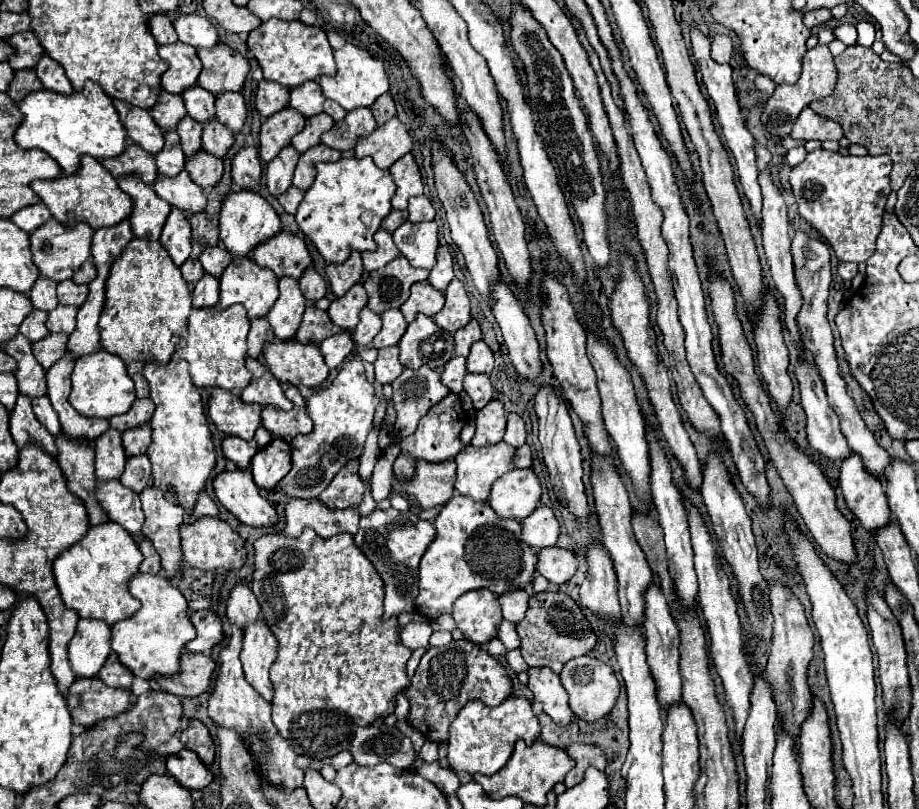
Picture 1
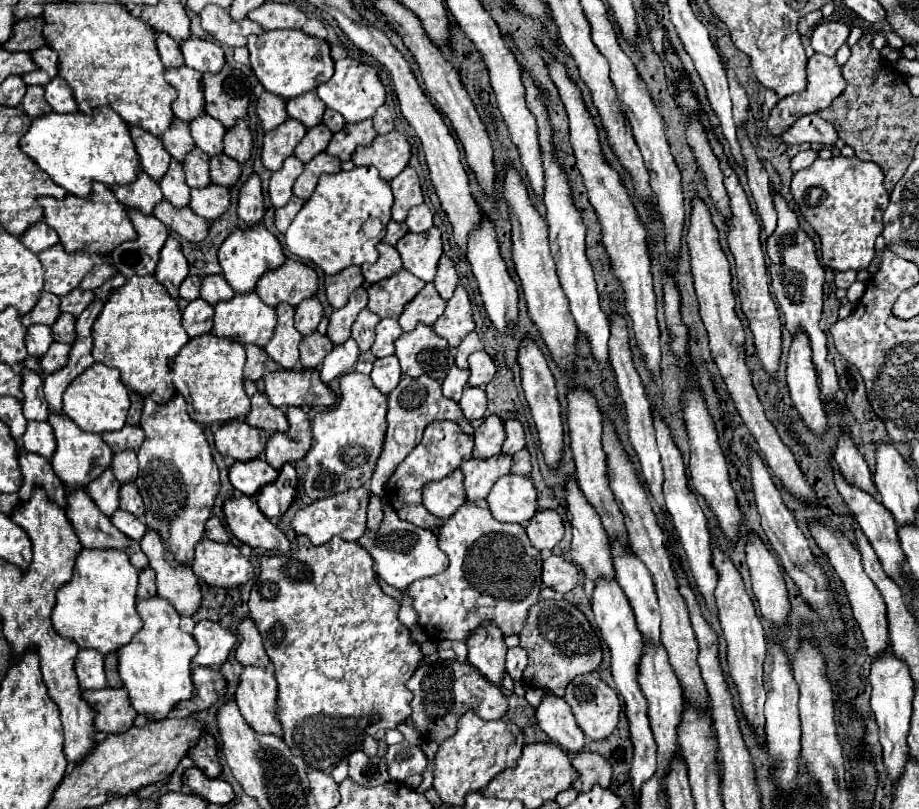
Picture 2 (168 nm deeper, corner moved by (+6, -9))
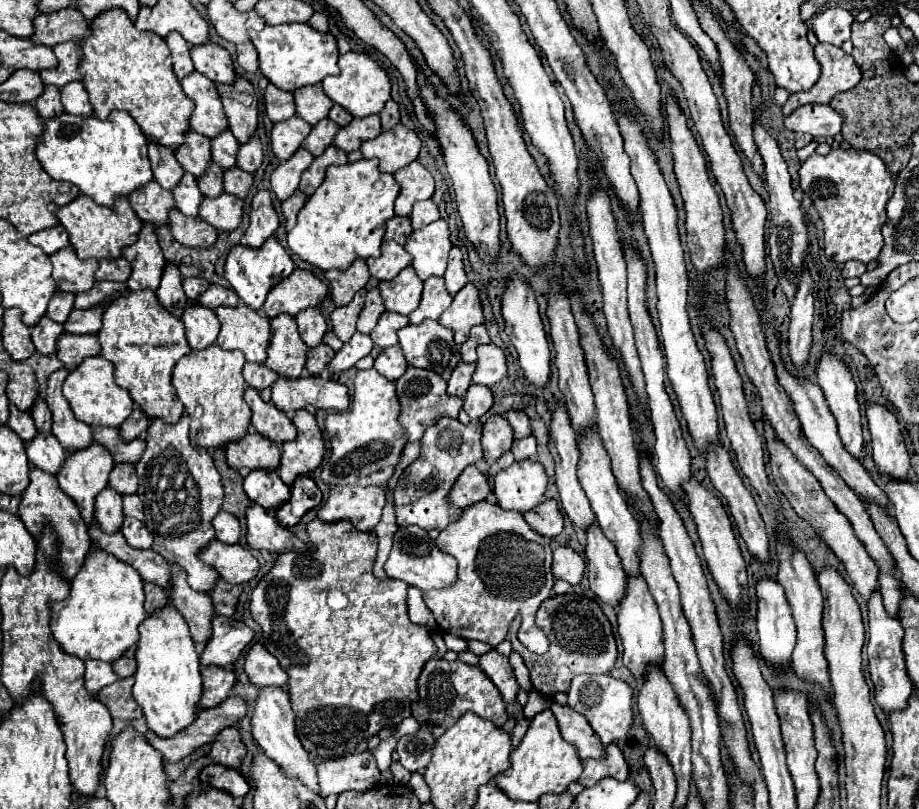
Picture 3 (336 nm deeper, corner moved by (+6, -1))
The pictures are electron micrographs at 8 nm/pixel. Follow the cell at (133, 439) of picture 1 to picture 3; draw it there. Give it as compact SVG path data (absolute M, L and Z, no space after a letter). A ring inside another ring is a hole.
M114 466L112 474L110 474L110 486L112 486L120 496L136 494L138 478L136 478L134 466Z

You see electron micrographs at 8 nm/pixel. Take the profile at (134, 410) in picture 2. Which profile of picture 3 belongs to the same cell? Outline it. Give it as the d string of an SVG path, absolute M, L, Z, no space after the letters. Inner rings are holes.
M134 410L134 412L122 422L122 426L120 426L120 438L122 438L124 442L130 442L130 440L142 436L142 434L146 432L146 428L148 428L148 418L144 418L142 410Z

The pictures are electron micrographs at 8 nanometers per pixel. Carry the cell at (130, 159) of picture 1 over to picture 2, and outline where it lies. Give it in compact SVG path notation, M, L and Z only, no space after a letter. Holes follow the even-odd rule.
M144 170L138 172L134 182L122 184L122 186L110 186L110 188L124 206L128 206L128 208L134 206L134 208L142 210L144 214L152 214L152 208L164 198L158 182L154 178L148 178L148 174Z

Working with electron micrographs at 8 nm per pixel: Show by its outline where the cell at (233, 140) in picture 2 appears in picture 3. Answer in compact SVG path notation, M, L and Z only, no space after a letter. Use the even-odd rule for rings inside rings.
M254 136L250 142L240 146L240 150L238 150L238 168L240 170L254 174L260 168L262 160L264 160L264 154L262 154L262 144L260 144L258 136Z

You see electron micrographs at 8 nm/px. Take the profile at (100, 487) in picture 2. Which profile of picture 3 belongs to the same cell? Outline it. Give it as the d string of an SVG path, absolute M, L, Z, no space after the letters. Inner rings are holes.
M110 486L104 488L96 498L96 522L106 534L116 534L122 528L122 498Z

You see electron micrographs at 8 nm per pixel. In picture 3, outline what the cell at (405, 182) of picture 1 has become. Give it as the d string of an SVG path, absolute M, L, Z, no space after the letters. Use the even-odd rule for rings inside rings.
M420 162L404 166L404 170L398 170L394 178L400 184L400 194L396 198L396 216L410 216L414 202L428 200L434 194L434 178Z

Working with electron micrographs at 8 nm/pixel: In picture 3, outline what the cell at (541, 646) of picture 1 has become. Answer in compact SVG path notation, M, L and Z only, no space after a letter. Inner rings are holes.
M580 594L552 596L536 614L536 624L544 630L550 640L550 650L542 656L526 650L520 640L510 640L512 650L524 658L530 670L530 680L534 690L552 698L556 692L568 692L570 682L578 674L608 674L614 668L618 650L608 618L602 614L596 600Z

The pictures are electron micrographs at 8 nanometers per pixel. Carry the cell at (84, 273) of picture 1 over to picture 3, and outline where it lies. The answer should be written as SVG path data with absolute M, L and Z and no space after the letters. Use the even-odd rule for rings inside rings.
M118 258L116 262L100 262L100 268L96 270L98 280L114 280L114 282L126 282L130 278L132 264L126 258Z

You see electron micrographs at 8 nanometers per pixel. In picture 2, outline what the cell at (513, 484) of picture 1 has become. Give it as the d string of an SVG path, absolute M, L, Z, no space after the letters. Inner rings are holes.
M506 474L490 490L488 508L498 522L516 522L526 526L526 522L536 514L536 488L530 476Z

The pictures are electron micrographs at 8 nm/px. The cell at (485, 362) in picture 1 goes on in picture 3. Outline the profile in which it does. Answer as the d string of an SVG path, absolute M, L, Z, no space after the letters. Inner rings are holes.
M482 344L478 348L476 374L472 376L474 384L494 386L506 376L506 358L496 344Z

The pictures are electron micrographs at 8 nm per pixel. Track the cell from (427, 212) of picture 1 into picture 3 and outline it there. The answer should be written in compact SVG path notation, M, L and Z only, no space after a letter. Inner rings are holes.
M422 200L422 202L416 202L412 214L410 214L410 220L412 220L412 228L414 230L420 230L422 226L428 226L430 222L438 220L440 218L440 212L438 212L438 206L432 202L432 200Z

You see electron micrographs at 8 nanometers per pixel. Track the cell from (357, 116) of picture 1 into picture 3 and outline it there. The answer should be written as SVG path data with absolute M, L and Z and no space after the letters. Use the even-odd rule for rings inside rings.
M368 116L368 118L354 118L348 126L344 126L336 138L334 144L344 152L354 152L360 148L362 142L376 138L382 132L380 128L380 116Z

